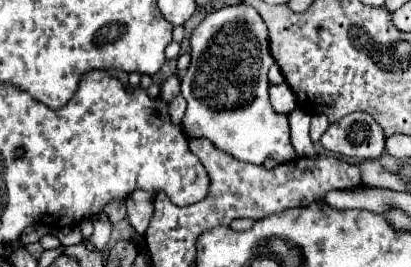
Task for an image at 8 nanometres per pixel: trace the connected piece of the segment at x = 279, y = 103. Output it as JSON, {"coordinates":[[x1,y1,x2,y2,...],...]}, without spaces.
{"coordinates":[[286,82,282,84,270,84,270,102,272,106,282,112,282,114,290,114,298,104,296,104,296,96,290,90,290,86]]}

